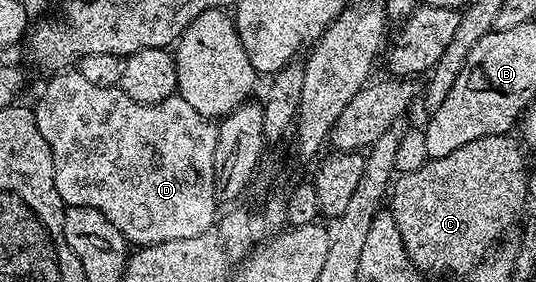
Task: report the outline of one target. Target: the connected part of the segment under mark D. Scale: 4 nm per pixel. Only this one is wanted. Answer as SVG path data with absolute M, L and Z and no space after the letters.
M66 70L48 77L45 89L41 92L37 104L32 105L33 117L39 126L39 134L47 142L47 146L53 155L53 165L55 166L55 190L59 190L61 203L66 206L91 206L91 210L99 210L112 222L126 240L133 246L144 246L147 244L158 244L159 242L172 242L175 238L195 238L195 234L203 234L219 215L217 202L219 203L219 193L215 186L215 142L217 141L217 124L212 119L199 110L183 102L183 98L176 94L168 96L158 104L144 104L135 102L123 94L120 86L104 88L95 86L95 82L87 82L79 70Z

